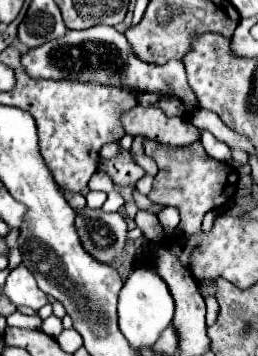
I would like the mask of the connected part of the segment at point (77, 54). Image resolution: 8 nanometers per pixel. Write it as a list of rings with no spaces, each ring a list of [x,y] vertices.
[[[92,26],[88,30],[66,30],[62,38],[50,40],[42,46],[30,48],[20,58],[22,68],[34,80],[76,80],[76,82],[98,82],[114,88],[128,88],[134,92],[136,102],[144,108],[156,106],[168,118],[182,116],[182,106],[188,114],[198,108],[198,100],[188,86],[186,70],[182,62],[170,60],[164,66],[140,62],[126,36],[114,26]]]

